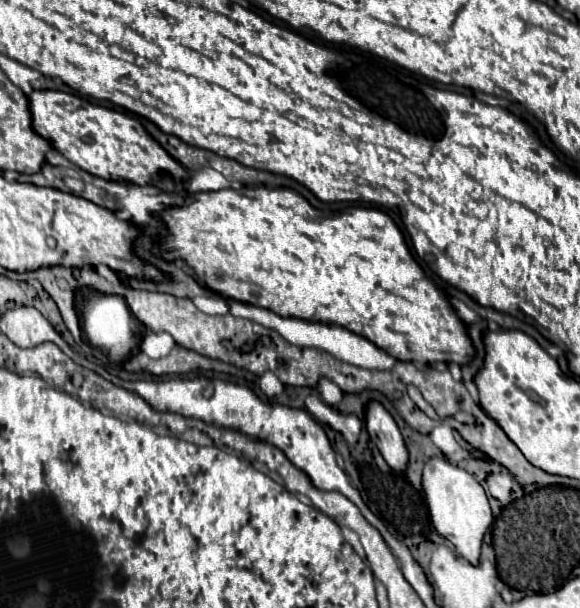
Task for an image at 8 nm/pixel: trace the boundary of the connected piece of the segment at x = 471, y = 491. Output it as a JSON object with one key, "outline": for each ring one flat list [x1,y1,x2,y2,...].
{"outline":[[431,457,423,469,423,489,425,489,425,499,429,505,433,527,457,547,457,553,461,557,477,565,483,535,493,521,491,507,483,487,467,471,459,469,447,459,437,461,437,457]]}

